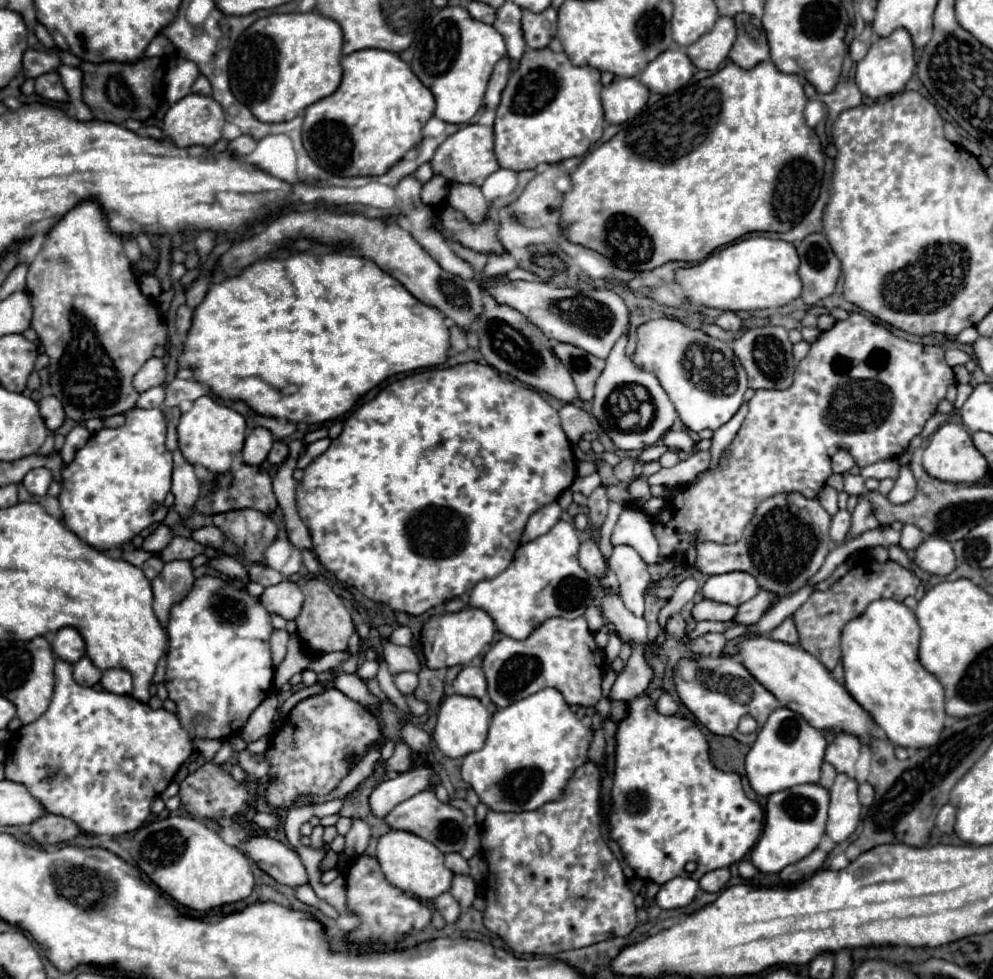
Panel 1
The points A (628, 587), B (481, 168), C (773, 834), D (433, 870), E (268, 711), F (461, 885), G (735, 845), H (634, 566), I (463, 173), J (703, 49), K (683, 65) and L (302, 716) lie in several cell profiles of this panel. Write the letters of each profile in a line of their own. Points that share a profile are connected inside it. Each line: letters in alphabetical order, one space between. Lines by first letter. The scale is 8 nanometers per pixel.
A H
B I
C
D
E
F
G
J
K
L

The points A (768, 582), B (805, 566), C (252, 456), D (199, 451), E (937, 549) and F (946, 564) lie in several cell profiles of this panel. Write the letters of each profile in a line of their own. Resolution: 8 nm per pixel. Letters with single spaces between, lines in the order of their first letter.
A B
C
D
E F

